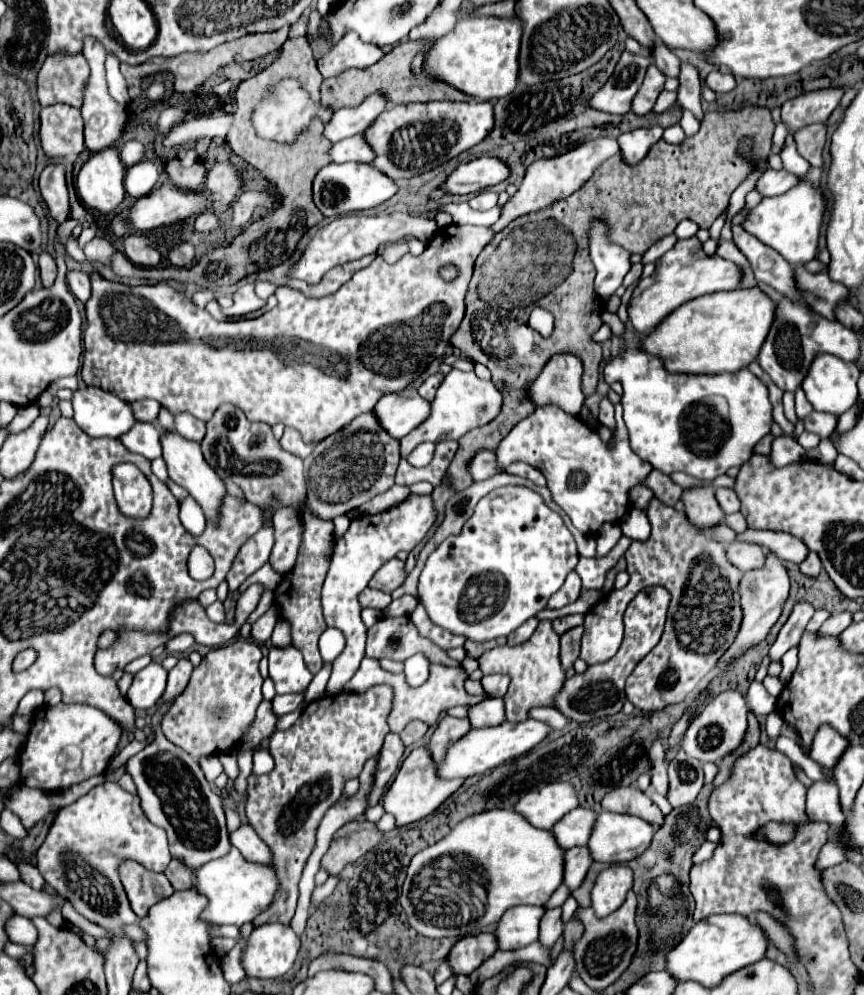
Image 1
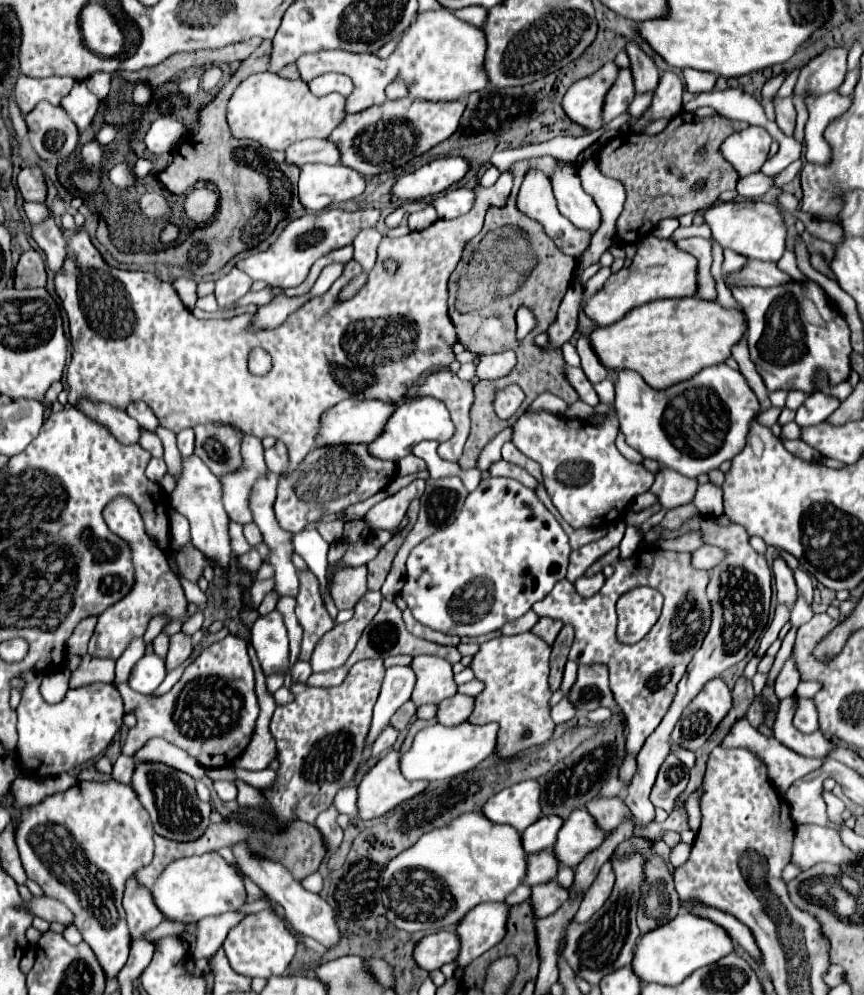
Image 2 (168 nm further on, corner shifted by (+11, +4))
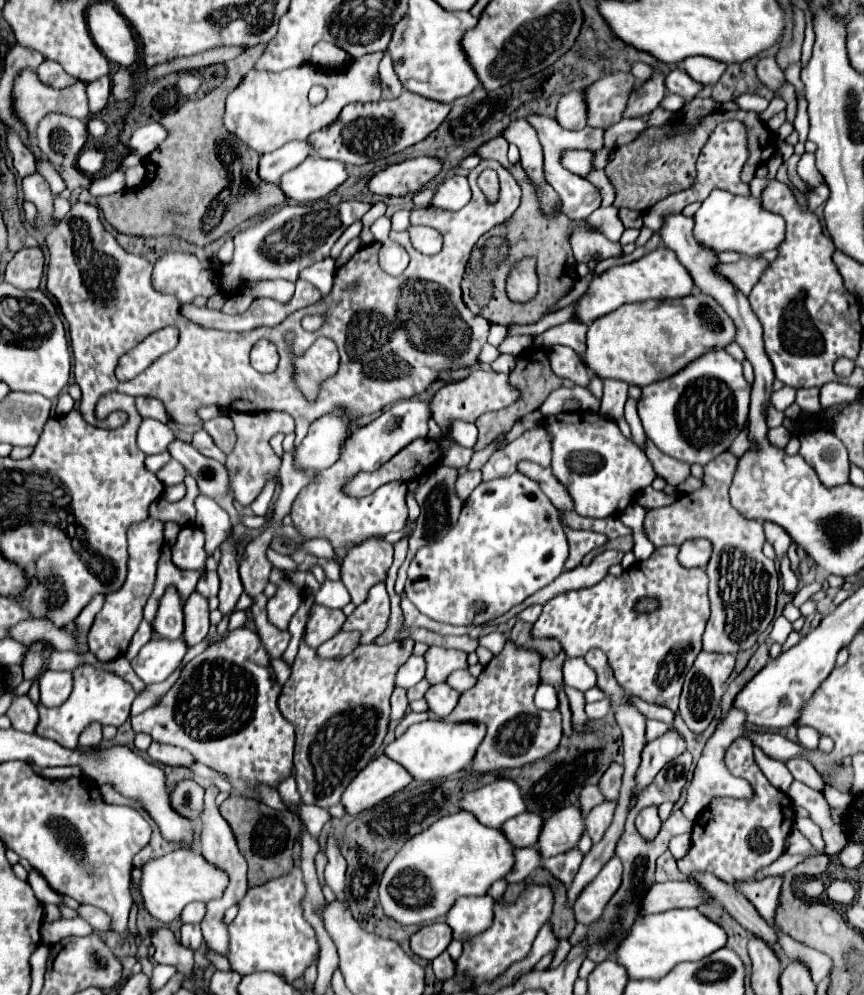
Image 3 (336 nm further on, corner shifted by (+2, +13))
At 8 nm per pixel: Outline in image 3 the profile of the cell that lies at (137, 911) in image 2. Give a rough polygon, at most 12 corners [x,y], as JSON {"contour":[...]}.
{"contour":[[161,928],[153,932],[155,962],[193,978],[193,950]]}

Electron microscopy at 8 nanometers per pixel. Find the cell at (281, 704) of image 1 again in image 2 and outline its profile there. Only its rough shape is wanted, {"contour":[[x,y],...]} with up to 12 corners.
{"contour":[[296,661],[292,665],[292,681],[302,681],[312,673],[310,663]]}

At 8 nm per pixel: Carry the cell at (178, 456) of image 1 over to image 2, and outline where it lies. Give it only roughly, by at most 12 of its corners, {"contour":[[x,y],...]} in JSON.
{"contour":[[182,457],[170,495],[192,543],[220,567],[232,559],[220,479]]}

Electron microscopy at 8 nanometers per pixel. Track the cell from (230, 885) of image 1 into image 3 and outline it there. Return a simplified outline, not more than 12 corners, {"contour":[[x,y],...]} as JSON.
{"contour":[[199,850],[141,866],[143,908],[159,922],[219,898],[227,876]]}

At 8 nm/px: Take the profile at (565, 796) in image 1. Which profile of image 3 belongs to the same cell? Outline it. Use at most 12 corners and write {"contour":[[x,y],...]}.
{"contour":[[499,778],[461,798],[461,810],[499,828],[525,812],[515,782]]}

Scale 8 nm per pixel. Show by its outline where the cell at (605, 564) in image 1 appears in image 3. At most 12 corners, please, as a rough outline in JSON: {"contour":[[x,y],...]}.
{"contour":[[565,526],[569,558],[565,570],[607,542],[605,534]]}

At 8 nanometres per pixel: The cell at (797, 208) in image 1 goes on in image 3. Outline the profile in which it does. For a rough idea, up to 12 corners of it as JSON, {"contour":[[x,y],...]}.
{"contour":[[713,190],[693,216],[713,252],[757,256],[785,220],[753,196]]}

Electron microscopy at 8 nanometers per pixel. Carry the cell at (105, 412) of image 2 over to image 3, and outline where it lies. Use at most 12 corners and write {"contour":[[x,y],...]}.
{"contour":[[145,418],[137,444],[145,454],[167,452],[175,440],[169,424]]}

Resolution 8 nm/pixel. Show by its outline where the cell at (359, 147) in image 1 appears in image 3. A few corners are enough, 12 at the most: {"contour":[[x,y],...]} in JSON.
{"contour":[[289,142],[259,160],[261,180],[279,182],[313,146]]}

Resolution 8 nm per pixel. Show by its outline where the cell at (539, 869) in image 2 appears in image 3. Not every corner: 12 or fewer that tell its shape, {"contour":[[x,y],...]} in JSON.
{"contour":[[515,848],[509,884],[525,880],[541,862],[535,848]]}

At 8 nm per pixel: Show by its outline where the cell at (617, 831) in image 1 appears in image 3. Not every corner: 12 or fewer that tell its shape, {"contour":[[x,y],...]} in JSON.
{"contour":[[561,808],[541,826],[541,858],[575,848],[585,826],[579,808]]}

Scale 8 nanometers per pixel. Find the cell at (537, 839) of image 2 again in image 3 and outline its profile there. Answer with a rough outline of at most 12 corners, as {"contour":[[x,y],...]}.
{"contour":[[523,812],[501,824],[515,848],[537,844],[541,816]]}

